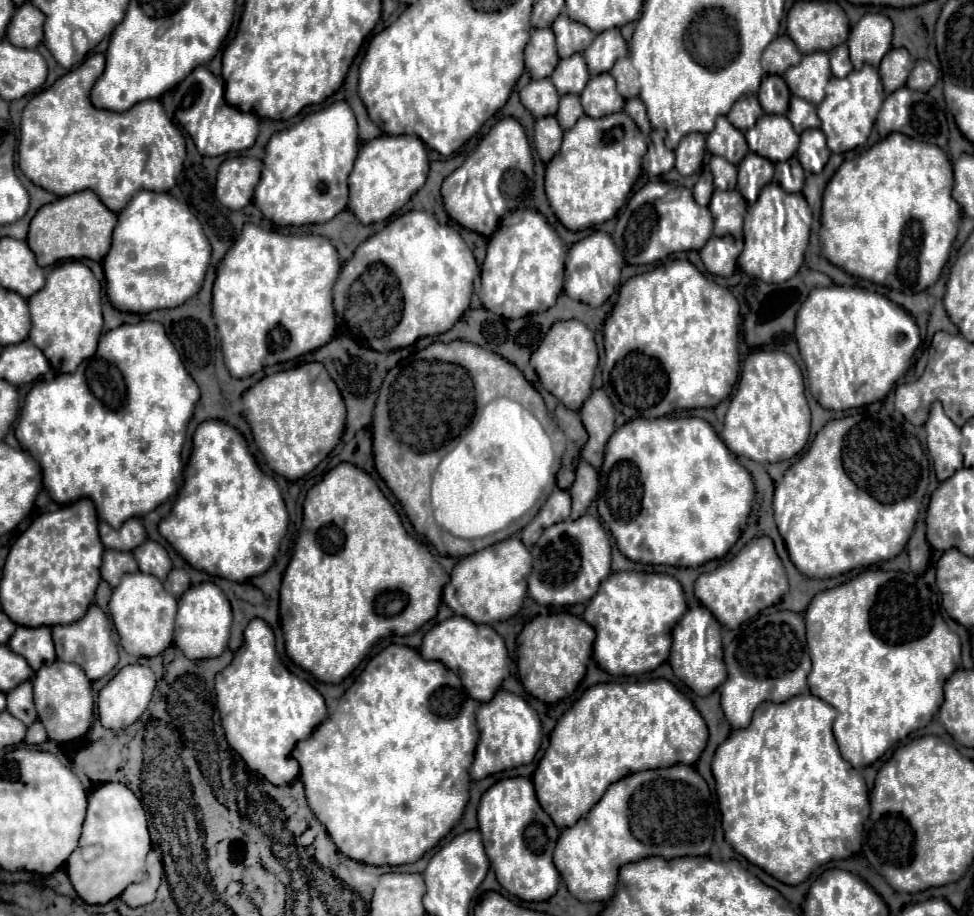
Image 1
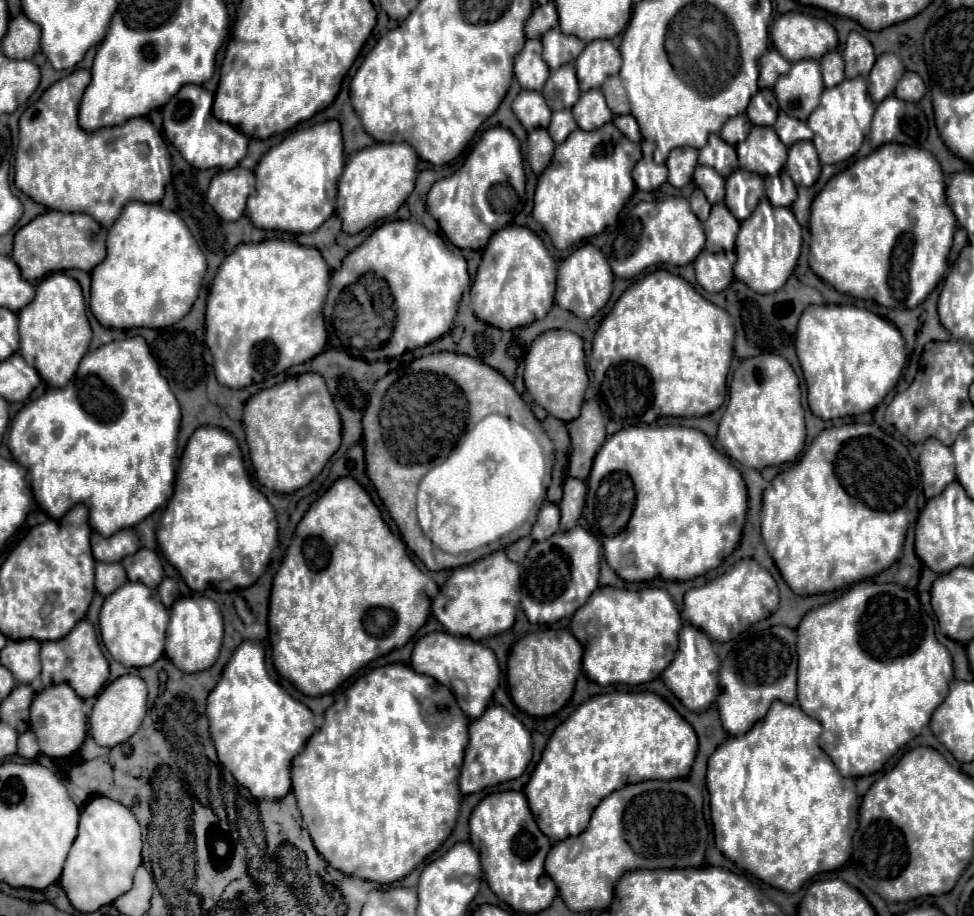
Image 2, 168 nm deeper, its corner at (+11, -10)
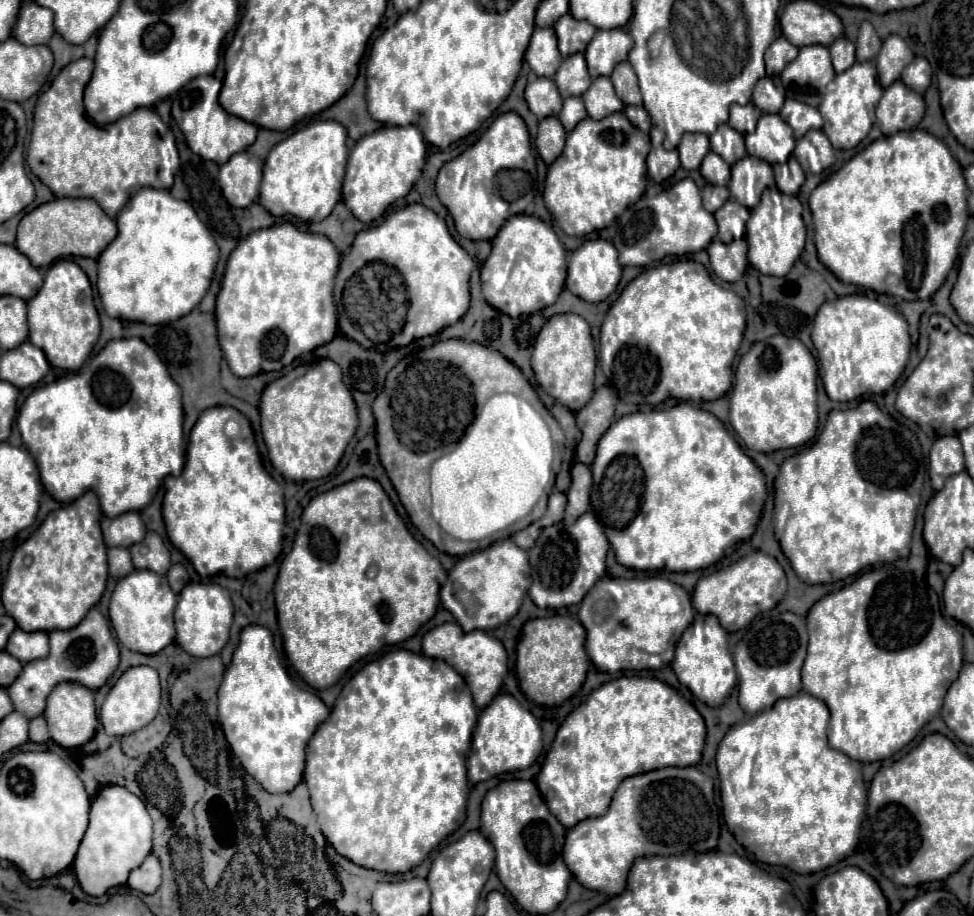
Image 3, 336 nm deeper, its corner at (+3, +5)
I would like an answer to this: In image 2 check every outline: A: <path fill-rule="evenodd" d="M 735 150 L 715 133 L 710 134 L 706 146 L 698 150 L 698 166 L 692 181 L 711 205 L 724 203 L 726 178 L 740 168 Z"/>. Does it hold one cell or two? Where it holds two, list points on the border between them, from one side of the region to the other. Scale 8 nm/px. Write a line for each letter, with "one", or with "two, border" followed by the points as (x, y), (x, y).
A: two, border (698, 165), (709, 165), (725, 179)

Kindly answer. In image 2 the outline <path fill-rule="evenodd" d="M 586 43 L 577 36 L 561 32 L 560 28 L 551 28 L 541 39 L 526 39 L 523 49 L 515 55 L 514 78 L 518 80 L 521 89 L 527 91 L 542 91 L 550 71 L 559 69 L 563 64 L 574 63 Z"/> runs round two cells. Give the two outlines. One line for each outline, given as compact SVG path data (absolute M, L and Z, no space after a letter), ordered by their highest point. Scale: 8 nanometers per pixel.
M558 27L551 28L540 40L543 46L542 58L550 71L559 69L563 64L574 63L586 46L584 40L561 32Z
M526 39L523 49L515 55L514 78L521 89L542 91L550 68L542 58L543 46L540 39Z

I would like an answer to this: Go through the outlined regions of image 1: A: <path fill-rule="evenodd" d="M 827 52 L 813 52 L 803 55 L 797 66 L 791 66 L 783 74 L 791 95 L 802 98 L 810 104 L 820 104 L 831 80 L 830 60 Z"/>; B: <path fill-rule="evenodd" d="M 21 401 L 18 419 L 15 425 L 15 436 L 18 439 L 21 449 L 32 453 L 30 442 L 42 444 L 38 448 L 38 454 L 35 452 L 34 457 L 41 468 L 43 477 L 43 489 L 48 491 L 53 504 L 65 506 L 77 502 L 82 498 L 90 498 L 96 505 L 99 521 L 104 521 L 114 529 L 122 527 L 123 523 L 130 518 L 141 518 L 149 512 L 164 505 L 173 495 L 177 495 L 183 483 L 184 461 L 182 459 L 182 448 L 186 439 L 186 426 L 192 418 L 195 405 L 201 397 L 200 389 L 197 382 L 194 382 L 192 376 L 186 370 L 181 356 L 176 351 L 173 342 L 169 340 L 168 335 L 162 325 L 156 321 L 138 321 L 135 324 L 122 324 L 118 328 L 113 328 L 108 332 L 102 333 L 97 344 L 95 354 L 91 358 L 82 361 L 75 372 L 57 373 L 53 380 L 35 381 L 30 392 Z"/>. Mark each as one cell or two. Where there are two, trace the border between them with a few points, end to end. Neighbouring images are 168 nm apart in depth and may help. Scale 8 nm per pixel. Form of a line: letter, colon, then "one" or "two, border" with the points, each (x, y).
A: one
B: one

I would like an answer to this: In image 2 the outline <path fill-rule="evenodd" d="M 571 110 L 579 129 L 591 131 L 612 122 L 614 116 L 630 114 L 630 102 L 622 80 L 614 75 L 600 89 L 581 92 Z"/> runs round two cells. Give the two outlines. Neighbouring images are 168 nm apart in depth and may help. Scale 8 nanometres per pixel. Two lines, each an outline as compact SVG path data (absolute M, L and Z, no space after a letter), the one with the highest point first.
M618 75L608 76L600 89L614 116L630 114L627 91Z
M601 89L581 92L574 107L571 107L575 123L583 131L591 131L612 122L614 115L607 107Z

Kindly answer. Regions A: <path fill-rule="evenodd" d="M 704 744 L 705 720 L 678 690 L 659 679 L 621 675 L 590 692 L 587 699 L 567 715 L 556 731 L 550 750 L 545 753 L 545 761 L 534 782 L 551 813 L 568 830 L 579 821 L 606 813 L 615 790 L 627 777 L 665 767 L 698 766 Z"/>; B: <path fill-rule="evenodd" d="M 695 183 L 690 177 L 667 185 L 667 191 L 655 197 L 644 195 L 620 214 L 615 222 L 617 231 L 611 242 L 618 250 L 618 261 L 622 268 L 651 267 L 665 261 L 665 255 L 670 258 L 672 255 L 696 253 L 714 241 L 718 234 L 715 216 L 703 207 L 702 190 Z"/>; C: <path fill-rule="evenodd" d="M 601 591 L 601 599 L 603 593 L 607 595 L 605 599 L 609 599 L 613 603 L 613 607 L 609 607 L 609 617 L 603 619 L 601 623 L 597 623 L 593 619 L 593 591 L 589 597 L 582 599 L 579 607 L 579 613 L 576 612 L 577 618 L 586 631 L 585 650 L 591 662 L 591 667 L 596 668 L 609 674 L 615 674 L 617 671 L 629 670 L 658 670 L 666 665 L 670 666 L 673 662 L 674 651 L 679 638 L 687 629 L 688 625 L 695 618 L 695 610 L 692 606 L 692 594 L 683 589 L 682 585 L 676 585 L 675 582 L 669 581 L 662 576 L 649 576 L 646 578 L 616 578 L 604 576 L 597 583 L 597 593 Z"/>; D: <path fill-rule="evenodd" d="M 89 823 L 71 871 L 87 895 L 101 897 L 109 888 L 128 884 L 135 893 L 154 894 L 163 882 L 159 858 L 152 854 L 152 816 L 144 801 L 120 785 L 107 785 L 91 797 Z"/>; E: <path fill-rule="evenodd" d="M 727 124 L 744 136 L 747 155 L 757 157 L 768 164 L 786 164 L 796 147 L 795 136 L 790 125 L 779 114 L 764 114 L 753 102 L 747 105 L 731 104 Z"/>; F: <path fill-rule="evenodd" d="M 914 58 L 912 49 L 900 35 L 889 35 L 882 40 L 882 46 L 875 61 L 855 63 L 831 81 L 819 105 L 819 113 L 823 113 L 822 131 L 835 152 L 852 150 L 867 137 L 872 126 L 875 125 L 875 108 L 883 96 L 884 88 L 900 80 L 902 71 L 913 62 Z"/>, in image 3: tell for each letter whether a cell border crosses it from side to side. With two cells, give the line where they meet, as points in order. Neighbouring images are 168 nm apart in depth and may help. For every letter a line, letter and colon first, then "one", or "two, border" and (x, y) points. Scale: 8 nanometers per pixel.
A: one
B: one
C: one
D: two, border (151, 854), (128, 875), (128, 883)
E: two, border (764, 114), (757, 120), (754, 130), (744, 136)
F: two, border (875, 61), (877, 80), (883, 88)

